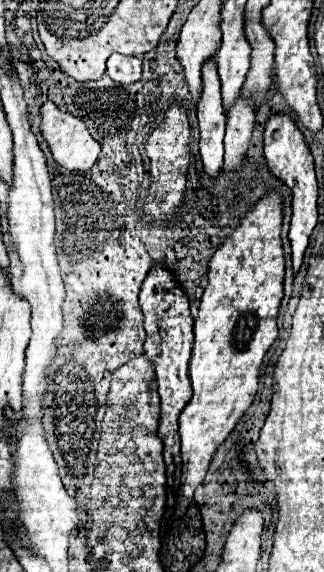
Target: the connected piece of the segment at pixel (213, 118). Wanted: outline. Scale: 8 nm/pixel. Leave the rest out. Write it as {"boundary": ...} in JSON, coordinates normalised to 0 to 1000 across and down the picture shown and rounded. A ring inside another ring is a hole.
{"boundary":[[[664,108],[633,119],[627,133],[633,161],[620,168],[620,182],[608,182],[614,206],[614,269],[627,283],[627,297],[639,308],[670,311],[688,290],[688,234],[694,234],[694,199],[682,185],[682,147],[670,140]]]}

